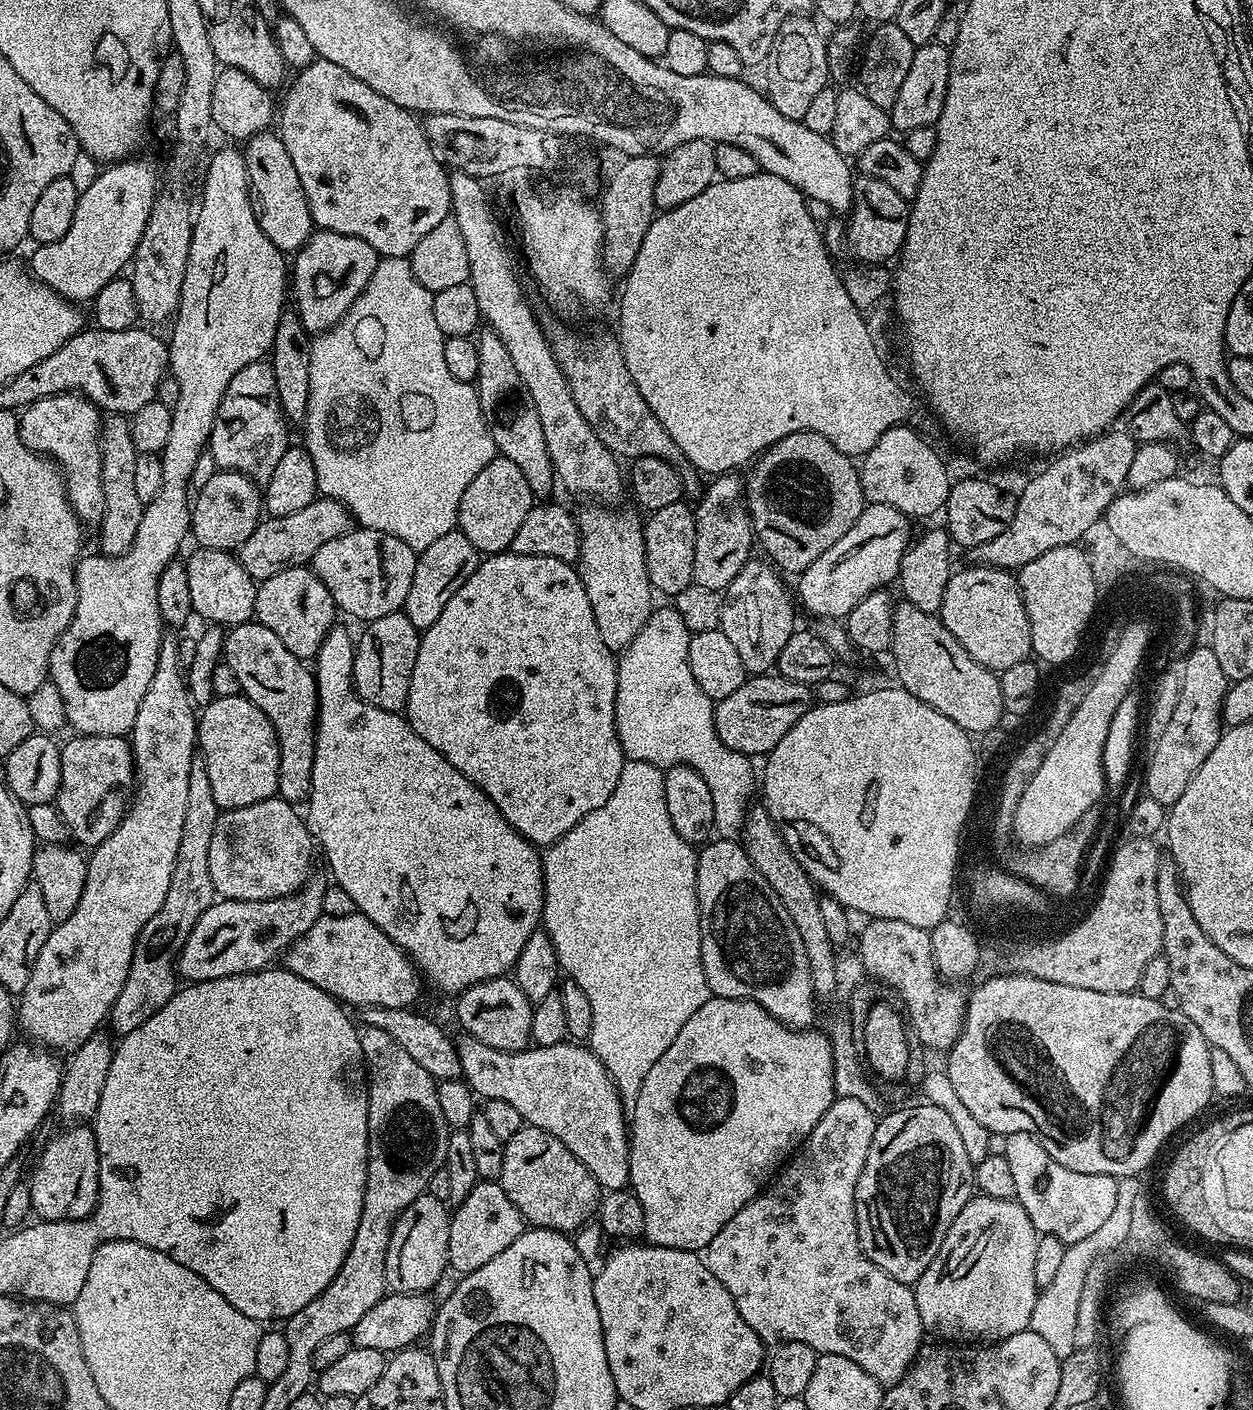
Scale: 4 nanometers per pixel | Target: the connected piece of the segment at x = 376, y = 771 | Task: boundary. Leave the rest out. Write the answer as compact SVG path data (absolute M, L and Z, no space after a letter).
M333 626L326 634L318 654L314 658L316 689L318 690L318 714L316 715L316 745L314 746L314 774L312 789L306 801L306 823L315 843L324 851L328 859L328 868L332 871L331 879L346 890L356 903L356 911L370 918L382 934L389 936L406 953L428 980L440 992L459 994L465 992L483 980L492 980L496 976L508 976L526 946L526 938L541 927L544 914L544 866L537 845L530 843L490 802L488 795L474 782L470 782L434 746L425 742L408 723L403 715L387 712L372 704L365 704L356 694L352 682L352 667L356 646L354 636L340 626Z

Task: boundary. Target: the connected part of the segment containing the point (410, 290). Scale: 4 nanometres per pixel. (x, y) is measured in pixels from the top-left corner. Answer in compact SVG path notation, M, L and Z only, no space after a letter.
M385 256L378 262L366 290L362 290L354 306L350 306L348 313L333 328L319 333L313 339L310 350L310 402L306 406L304 430L307 433L302 444L308 449L314 462L317 493L321 497L345 504L359 527L402 538L402 542L406 542L406 546L414 550L431 546L437 538L442 538L442 534L453 532L457 527L462 494L466 493L474 476L481 473L482 468L498 455L494 438L490 438L490 430L484 421L475 387L466 382L458 382L458 378L451 376L450 369L446 367L446 357L442 355L445 339L442 330L438 330L438 321L434 318L434 294L426 290L426 286L422 286L418 278L414 278L411 259Z

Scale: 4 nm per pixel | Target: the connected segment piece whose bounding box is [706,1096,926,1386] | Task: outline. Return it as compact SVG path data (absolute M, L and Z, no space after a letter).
M837 1096L826 1110L826 1114L822 1114L818 1126L814 1126L814 1130L804 1141L795 1159L765 1187L760 1195L754 1197L742 1210L738 1210L738 1214L734 1214L734 1218L730 1218L730 1222L726 1222L726 1226L722 1226L722 1230L718 1230L716 1237L708 1243L706 1263L714 1274L714 1278L718 1278L718 1282L722 1282L722 1286L726 1286L726 1290L730 1290L730 1298L734 1298L734 1306L746 1322L746 1326L750 1326L750 1330L754 1330L754 1334L758 1334L765 1345L775 1346L795 1340L806 1342L806 1346L810 1346L817 1354L842 1354L842 1358L850 1358L850 1362L858 1362L858 1366L862 1366L862 1370L866 1370L866 1374L870 1374L870 1378L874 1378L882 1386L891 1386L897 1384L907 1374L908 1367L912 1365L913 1360L916 1359L916 1353L922 1347L926 1329L918 1314L915 1291L909 1285L890 1278L890 1274L886 1274L886 1270L874 1266L874 1262L870 1262L870 1258L866 1258L866 1254L860 1249L858 1242L854 1190L858 1186L858 1174L862 1174L868 1147L874 1138L877 1119L877 1113L862 1102L858 1102L858 1098Z

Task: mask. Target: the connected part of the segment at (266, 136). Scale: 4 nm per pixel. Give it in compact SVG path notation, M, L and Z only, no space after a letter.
M272 130L252 136L242 148L246 162L246 174L250 191L254 197L254 207L260 218L262 234L274 242L279 252L295 254L312 237L314 225L310 206L306 202L306 190L298 178L298 170L290 159L290 153L282 138Z

